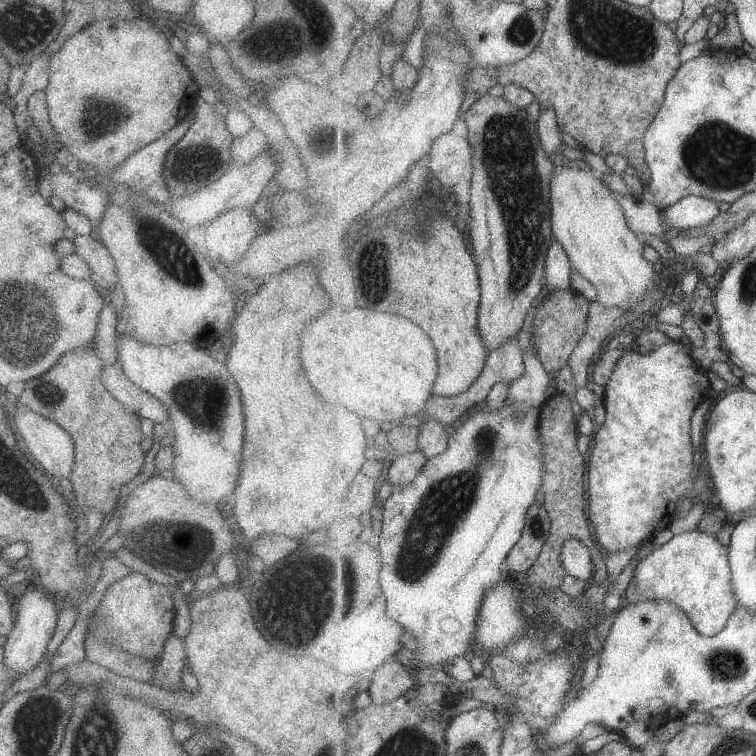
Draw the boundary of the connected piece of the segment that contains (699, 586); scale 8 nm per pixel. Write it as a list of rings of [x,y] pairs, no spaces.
[[[695,528],[692,531],[675,535],[673,540],[663,546],[656,547],[649,556],[639,562],[631,584],[627,586],[625,591],[626,602],[638,603],[653,599],[674,602],[689,615],[689,618],[692,618],[693,624],[701,634],[714,637],[728,625],[729,619],[738,608],[732,578],[729,546],[722,544],[716,535]]]

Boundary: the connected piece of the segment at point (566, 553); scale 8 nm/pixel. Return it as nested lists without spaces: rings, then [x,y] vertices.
[[[570,538],[562,550],[562,558],[569,575],[591,582],[595,571],[592,552],[585,541]]]

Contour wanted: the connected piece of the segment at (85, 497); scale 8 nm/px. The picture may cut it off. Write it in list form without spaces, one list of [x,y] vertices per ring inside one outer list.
[[[94,344],[77,347],[61,354],[43,374],[23,383],[18,404],[56,422],[65,429],[76,448],[72,472],[75,506],[93,508],[99,516],[113,511],[119,490],[139,474],[144,452],[140,442],[138,414],[113,398],[102,383],[102,364]]]

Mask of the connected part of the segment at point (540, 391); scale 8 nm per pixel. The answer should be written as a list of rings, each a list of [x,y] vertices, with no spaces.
[[[529,342],[524,352],[525,372],[510,384],[508,400],[519,415],[525,415],[535,407],[541,407],[548,400],[547,385],[553,384],[554,378],[543,368],[541,359]]]

